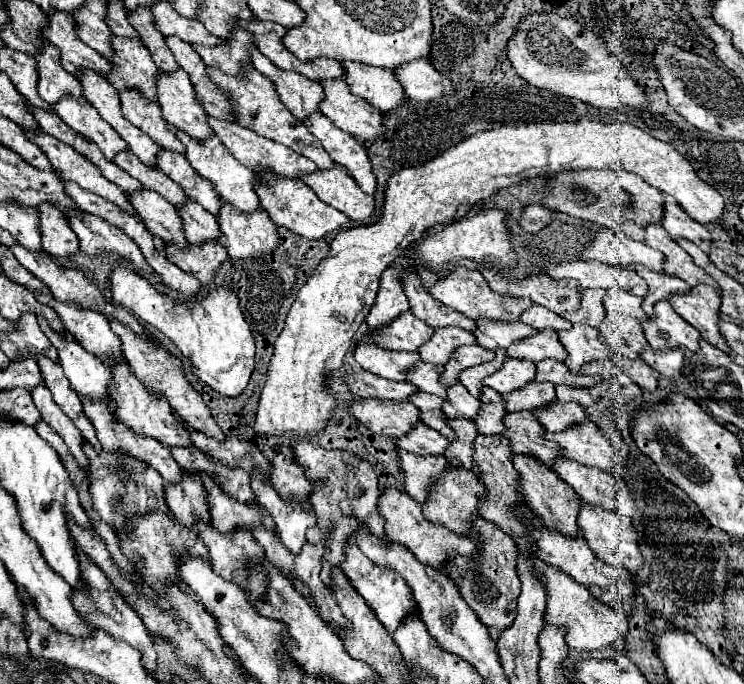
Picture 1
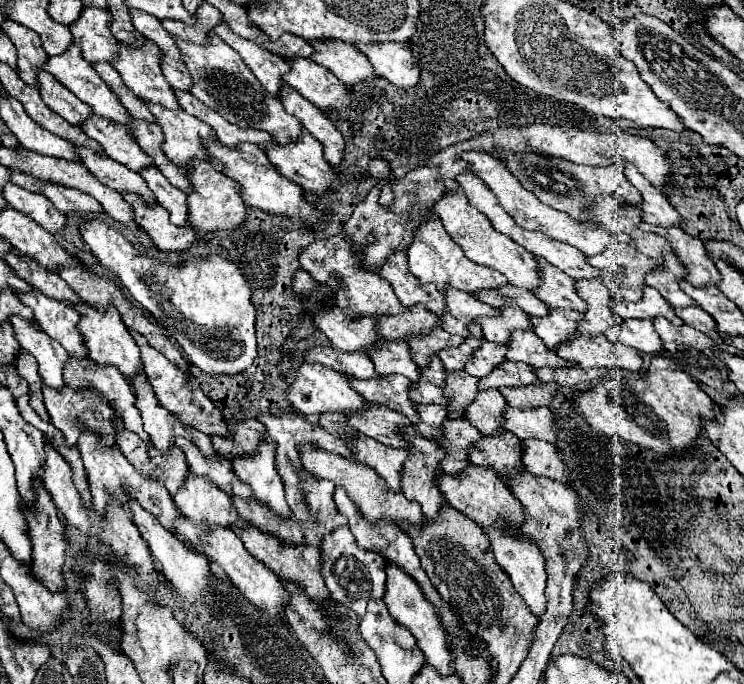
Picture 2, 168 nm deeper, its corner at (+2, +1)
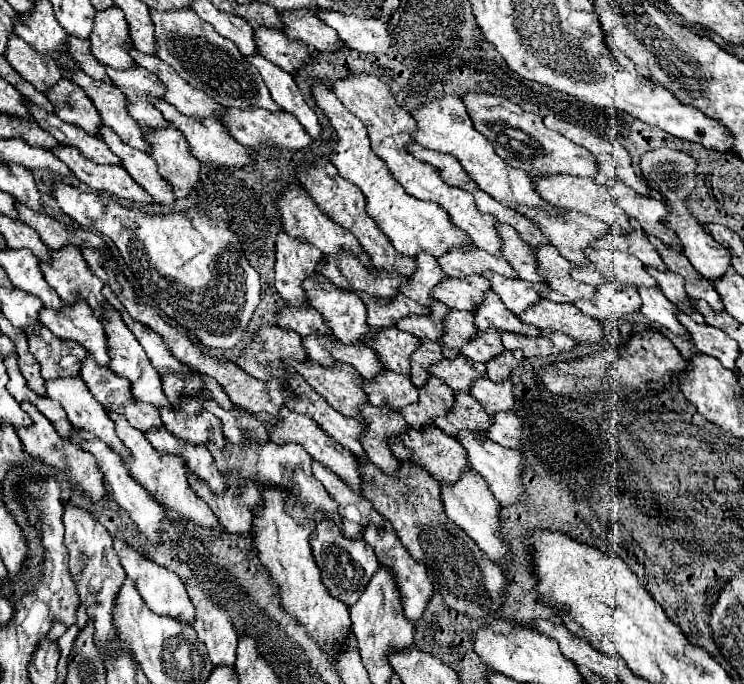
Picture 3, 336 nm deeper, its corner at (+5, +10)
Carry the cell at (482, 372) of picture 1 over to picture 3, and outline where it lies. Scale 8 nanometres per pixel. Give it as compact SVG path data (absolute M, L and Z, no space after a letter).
M434 302L434 308L430 308L430 316L410 316L406 320L398 320L398 330L406 330L418 338L434 340L440 344L440 338L446 332L446 318L452 312L442 302Z

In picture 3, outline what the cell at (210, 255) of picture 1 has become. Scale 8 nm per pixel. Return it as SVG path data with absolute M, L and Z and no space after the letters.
M62 146L54 152L74 174L80 182L90 186L96 192L108 192L114 198L124 198L132 204L152 204L154 200L144 192L144 188L130 178L130 174L122 166L100 166L92 160L84 158L76 148Z

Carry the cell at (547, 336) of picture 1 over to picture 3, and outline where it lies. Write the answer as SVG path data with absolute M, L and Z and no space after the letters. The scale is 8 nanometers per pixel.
M470 276L466 280L448 278L446 284L438 284L438 288L434 288L434 298L454 310L474 312L484 302L490 288L490 282L482 276Z

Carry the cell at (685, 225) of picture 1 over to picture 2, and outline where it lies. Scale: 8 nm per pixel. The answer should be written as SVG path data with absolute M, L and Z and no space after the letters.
M623 161L625 167L625 177L635 185L635 189L641 193L641 211L643 211L643 221L653 223L653 225L681 225L681 217L675 211L675 207L667 201L667 197L657 191L641 173L635 165L629 165Z

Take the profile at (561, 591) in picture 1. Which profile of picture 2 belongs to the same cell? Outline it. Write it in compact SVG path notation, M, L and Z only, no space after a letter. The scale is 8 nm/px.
M497 521L495 525L489 525L483 529L483 533L489 537L495 561L499 563L499 567L509 575L515 591L523 597L523 601L529 605L529 609L533 611L533 615L541 617L545 613L547 607L547 599L545 599L545 583L547 583L547 573L545 573L545 559L541 557L537 545L525 541L519 533L511 531L505 527L503 521Z

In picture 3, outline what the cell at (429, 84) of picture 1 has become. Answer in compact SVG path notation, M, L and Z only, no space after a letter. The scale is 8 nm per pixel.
M318 12L320 20L338 32L342 42L362 54L386 54L392 38L382 20L368 20L358 16L344 16L340 12Z

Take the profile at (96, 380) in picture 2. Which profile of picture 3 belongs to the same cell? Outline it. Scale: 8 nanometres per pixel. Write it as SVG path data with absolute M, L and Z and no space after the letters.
M74 304L74 308L64 306L62 316L58 312L44 308L42 310L42 324L60 340L72 340L86 348L88 354L96 360L98 366L110 366L110 354L106 346L106 332L102 322L86 308L86 304Z

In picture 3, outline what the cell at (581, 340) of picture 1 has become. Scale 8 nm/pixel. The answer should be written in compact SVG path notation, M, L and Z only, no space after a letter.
M486 272L486 278L492 284L492 290L502 298L504 306L512 310L516 316L526 312L530 306L540 302L540 292L550 292L546 284L530 284L526 280L506 280L504 276L494 276L494 272Z

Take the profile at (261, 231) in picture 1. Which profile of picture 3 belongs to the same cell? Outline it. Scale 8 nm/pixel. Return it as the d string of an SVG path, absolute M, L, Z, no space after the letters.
M168 126L158 132L146 132L146 140L152 146L152 158L158 164L160 176L174 186L176 198L196 194L200 186L200 162L192 156L182 132Z

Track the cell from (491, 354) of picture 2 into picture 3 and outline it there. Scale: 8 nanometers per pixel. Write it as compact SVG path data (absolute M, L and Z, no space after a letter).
M452 310L446 322L448 322L446 324L448 328L446 328L446 334L442 336L442 350L448 360L454 360L460 354L462 346L478 336L478 328L474 324L472 312Z

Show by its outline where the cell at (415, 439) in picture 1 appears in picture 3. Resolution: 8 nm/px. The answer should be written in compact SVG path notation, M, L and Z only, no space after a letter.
M288 360L288 364L294 366L296 372L302 374L306 382L316 392L320 392L334 410L366 424L358 406L366 404L368 396L362 388L364 380L354 368L346 368L346 364L338 364L338 368L322 368L314 362L298 364L294 360Z

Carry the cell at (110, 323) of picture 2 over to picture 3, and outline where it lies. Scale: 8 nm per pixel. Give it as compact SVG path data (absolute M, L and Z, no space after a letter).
M68 248L66 252L54 256L54 264L50 264L50 268L44 268L42 274L66 304L72 306L80 296L102 320L106 300L100 290L104 288L104 282L90 272L78 248Z

